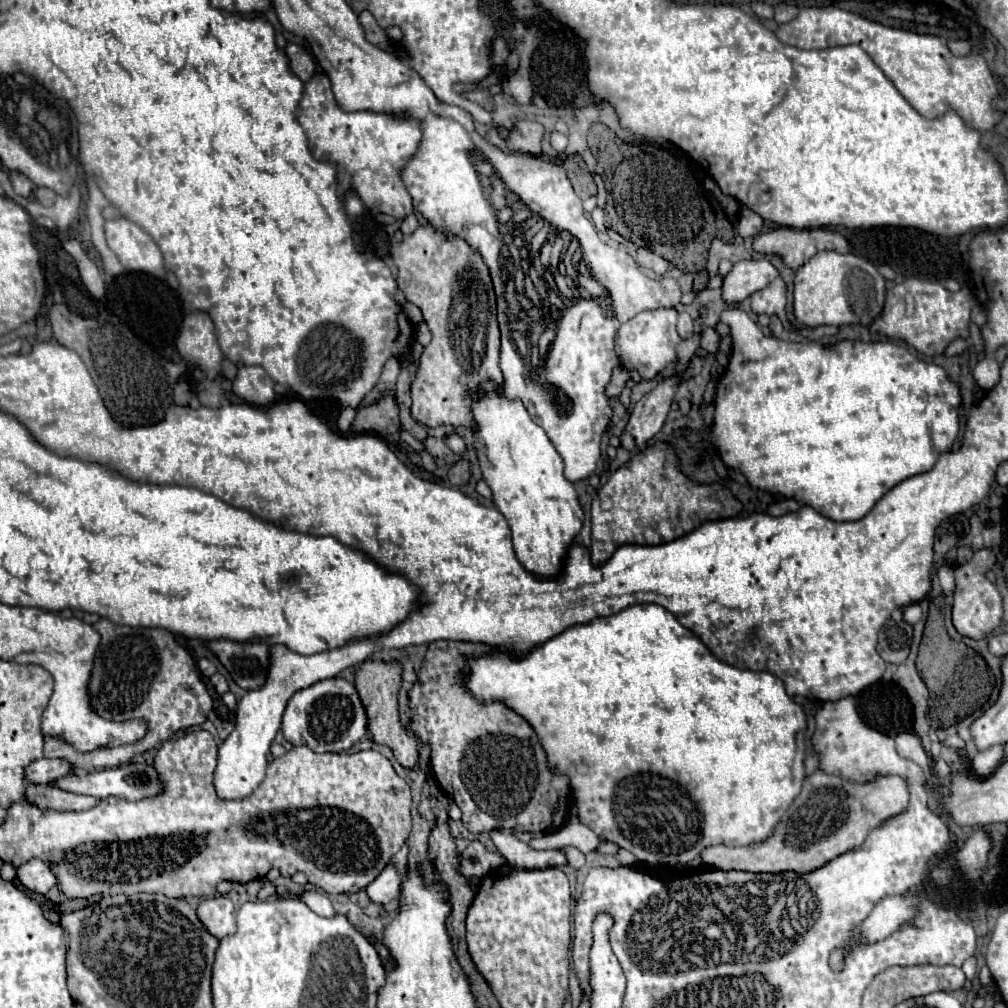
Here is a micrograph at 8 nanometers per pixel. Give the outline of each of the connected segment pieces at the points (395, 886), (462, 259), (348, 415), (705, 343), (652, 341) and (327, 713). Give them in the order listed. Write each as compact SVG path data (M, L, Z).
M386 866L380 872L380 876L372 884L368 884L368 888L366 888L368 898L372 902L376 902L376 904L386 906L394 898L398 898L398 894L400 894L400 880L402 880L400 874L392 866Z
M428 224L420 226L410 236L396 232L390 244L390 256L398 268L398 288L404 292L408 302L422 310L422 316L432 332L432 342L424 348L412 380L412 416L424 426L450 424L454 428L464 426L476 430L472 404L476 402L482 384L494 382L498 384L498 392L502 392L502 372L498 366L500 330L488 268L464 240L444 240L444 236Z
M348 408L346 412L340 412L338 422L336 422L338 430L340 430L340 432L348 432L350 426L352 426L352 420L354 420L354 418L356 418L356 410L354 410L354 408Z
M704 328L704 332L702 332L702 348L706 352L714 354L718 350L718 340L720 340L720 336L716 334L714 328Z
M660 308L640 312L638 316L622 324L616 334L616 352L620 356L620 362L626 368L638 370L642 380L652 380L654 376L658 376L670 362L676 360L676 346L682 340L676 332L676 318L678 312L674 308Z
M330 678L316 682L314 686L306 688L306 692L298 692L290 700L290 706L286 706L282 718L282 732L294 746L308 746L312 752L320 754L338 754L350 750L368 734L368 718L356 688L344 678Z

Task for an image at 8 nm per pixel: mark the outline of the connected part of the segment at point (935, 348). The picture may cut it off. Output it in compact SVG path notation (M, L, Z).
M910 278L888 292L884 312L872 324L872 330L884 332L890 338L906 340L910 346L926 356L938 356L944 352L948 342L968 336L970 310L974 304L976 298L968 288L962 288L960 292L948 292L938 282Z

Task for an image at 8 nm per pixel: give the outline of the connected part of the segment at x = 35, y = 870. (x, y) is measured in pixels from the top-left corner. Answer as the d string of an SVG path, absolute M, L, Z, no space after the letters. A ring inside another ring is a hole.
M28 860L28 864L22 864L18 868L18 878L26 888L34 888L32 892L40 894L46 894L56 884L54 872L42 860Z

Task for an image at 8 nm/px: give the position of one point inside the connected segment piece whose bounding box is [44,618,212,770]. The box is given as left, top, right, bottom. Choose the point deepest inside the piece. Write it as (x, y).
(142, 673)

